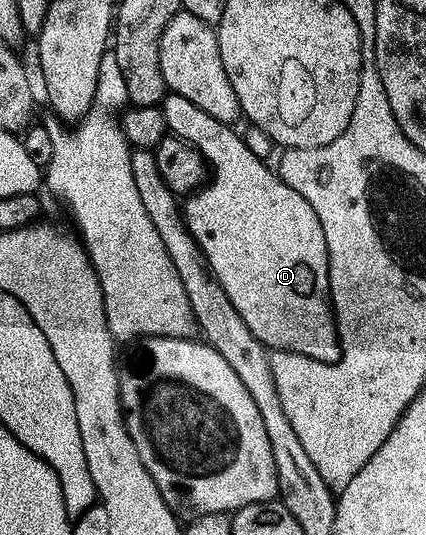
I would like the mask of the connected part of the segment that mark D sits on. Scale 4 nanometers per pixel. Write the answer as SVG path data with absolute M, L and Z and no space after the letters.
M167 93L160 103L160 109L166 121L167 131L194 146L202 154L207 167L212 168L212 173L209 175L205 185L185 199L184 217L186 228L202 250L210 273L213 274L220 288L227 293L228 298L235 305L236 311L243 317L244 323L247 324L248 328L264 347L270 350L296 352L297 354L303 354L306 358L315 358L318 362L336 362L340 347L338 344L338 329L334 327L334 316L329 300L328 248L324 240L324 228L320 228L320 220L316 216L316 212L312 212L312 204L308 204L308 200L304 200L304 196L300 196L300 192L296 192L296 188L288 188L288 184L284 184L284 180L278 177L271 167L269 170L269 165L265 161L258 159L252 154L251 149L245 143L243 135L238 130L237 132L234 131L235 127L233 125L216 120L216 116L208 116L208 112L204 112L204 108L196 108L196 104L192 104L192 100L184 100L184 96L179 94Z

